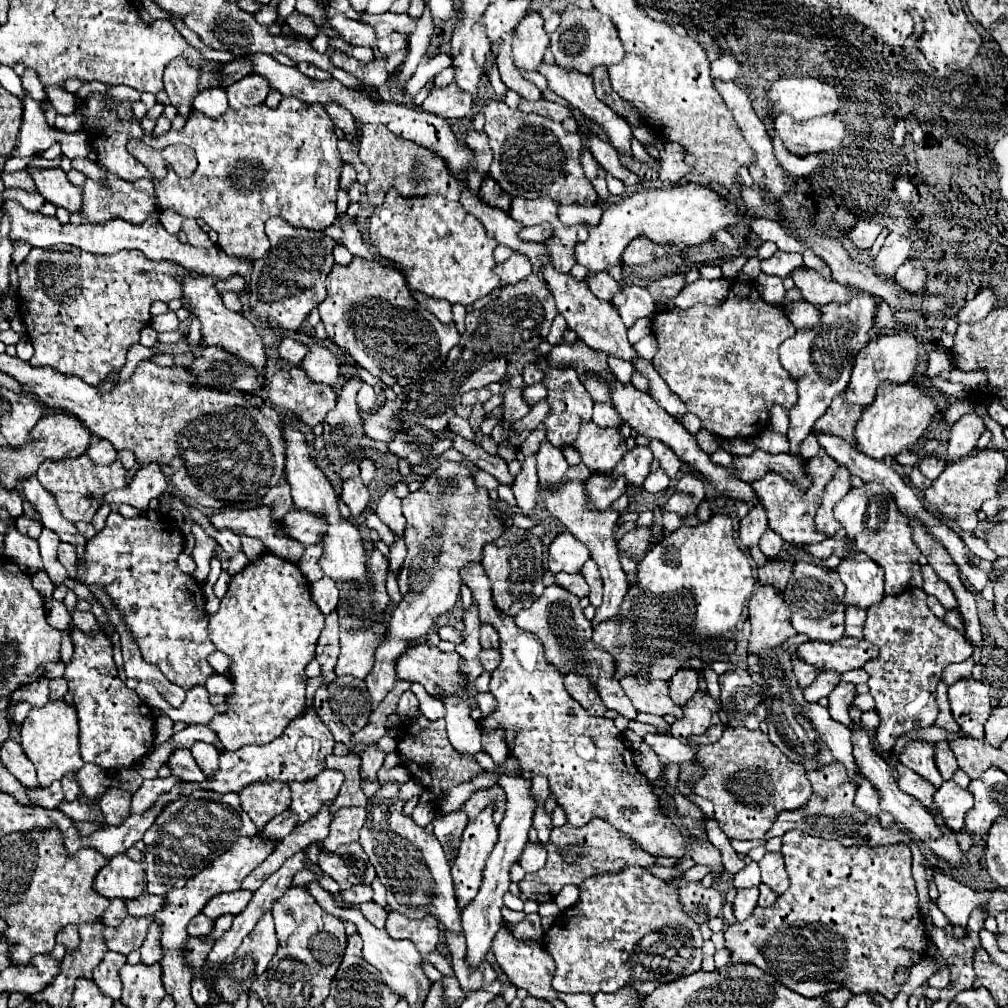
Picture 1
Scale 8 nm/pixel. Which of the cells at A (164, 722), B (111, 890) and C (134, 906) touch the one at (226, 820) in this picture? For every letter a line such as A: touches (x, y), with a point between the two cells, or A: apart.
A: apart
B: touches (144, 876)
C: touches (154, 894)

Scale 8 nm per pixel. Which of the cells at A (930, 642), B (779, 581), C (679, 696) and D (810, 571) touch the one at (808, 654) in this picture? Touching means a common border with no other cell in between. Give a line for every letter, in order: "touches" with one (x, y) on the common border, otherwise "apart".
A: touches (873, 645)
B: apart
C: apart
D: touches (827, 641)

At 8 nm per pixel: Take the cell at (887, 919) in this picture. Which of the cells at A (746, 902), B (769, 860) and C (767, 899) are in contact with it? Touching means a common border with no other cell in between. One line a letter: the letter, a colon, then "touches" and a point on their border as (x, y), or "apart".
A: touches (748, 915)
B: touches (786, 872)
C: touches (768, 906)

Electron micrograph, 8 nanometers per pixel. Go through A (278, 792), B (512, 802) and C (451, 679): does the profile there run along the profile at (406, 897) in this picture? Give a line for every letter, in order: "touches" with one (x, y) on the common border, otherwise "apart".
A: apart
B: touches (460, 921)
C: apart

